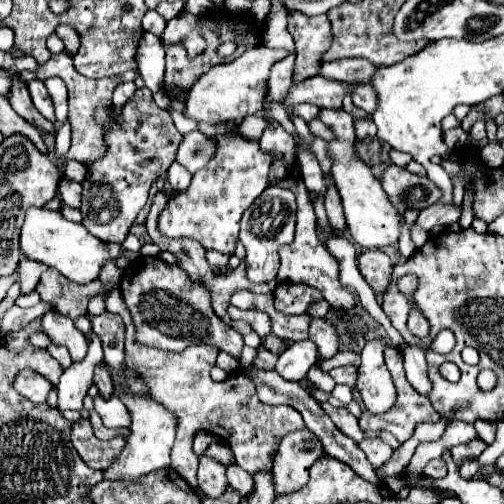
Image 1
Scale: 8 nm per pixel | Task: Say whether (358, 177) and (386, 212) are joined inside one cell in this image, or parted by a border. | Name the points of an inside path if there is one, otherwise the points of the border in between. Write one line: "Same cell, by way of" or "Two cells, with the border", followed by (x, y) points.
Same cell, by way of (370, 195)

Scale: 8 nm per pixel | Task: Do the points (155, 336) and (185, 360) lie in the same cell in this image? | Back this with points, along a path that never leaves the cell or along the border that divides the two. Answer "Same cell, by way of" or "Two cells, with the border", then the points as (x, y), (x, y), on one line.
Two cells, with the border (118, 287), (135, 323), (137, 342), (148, 347), (173, 352), (180, 352), (186, 349), (186, 347), (195, 344), (213, 345), (219, 351)

